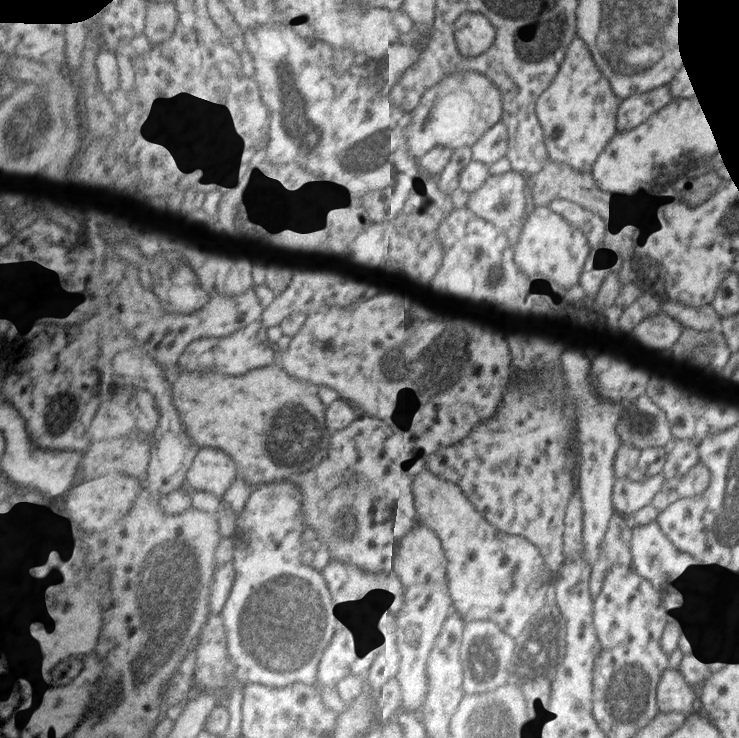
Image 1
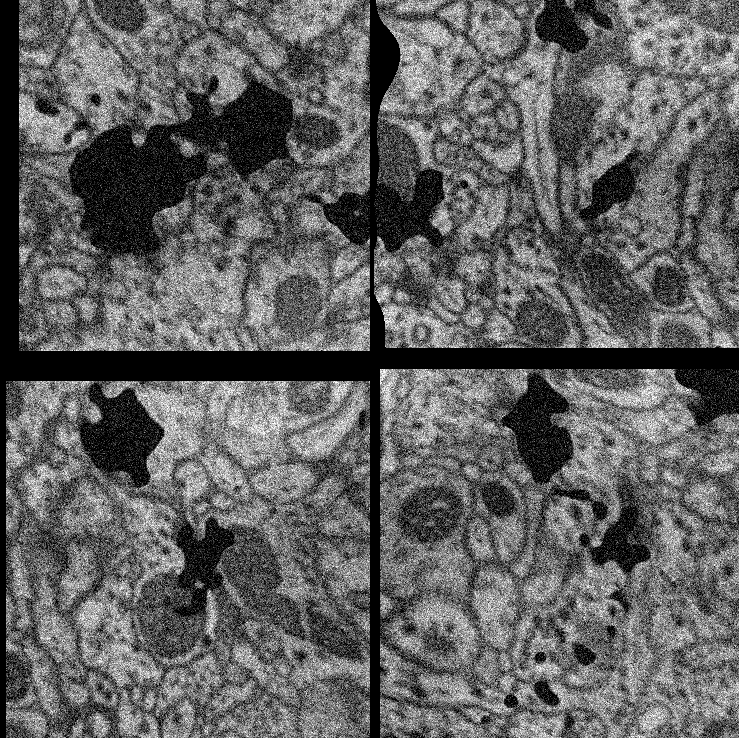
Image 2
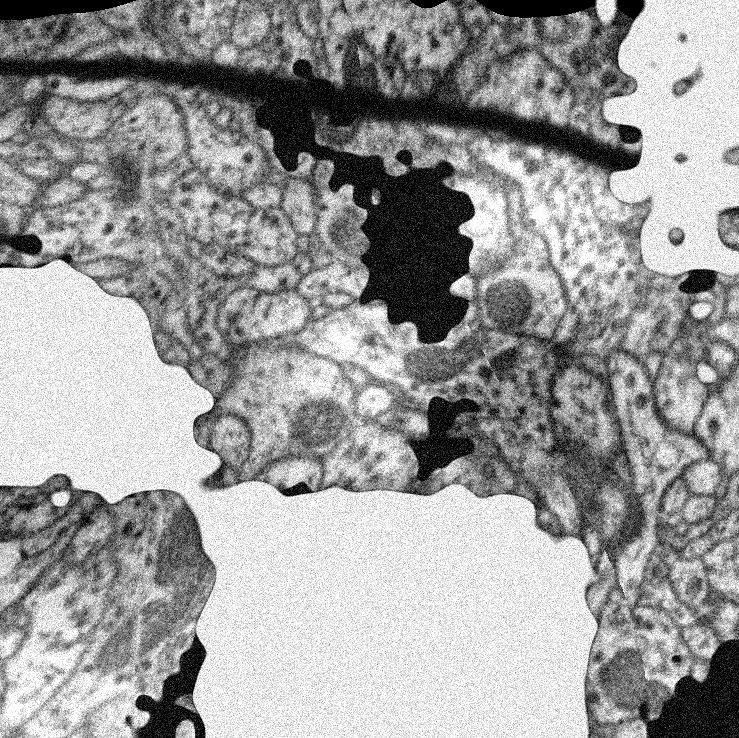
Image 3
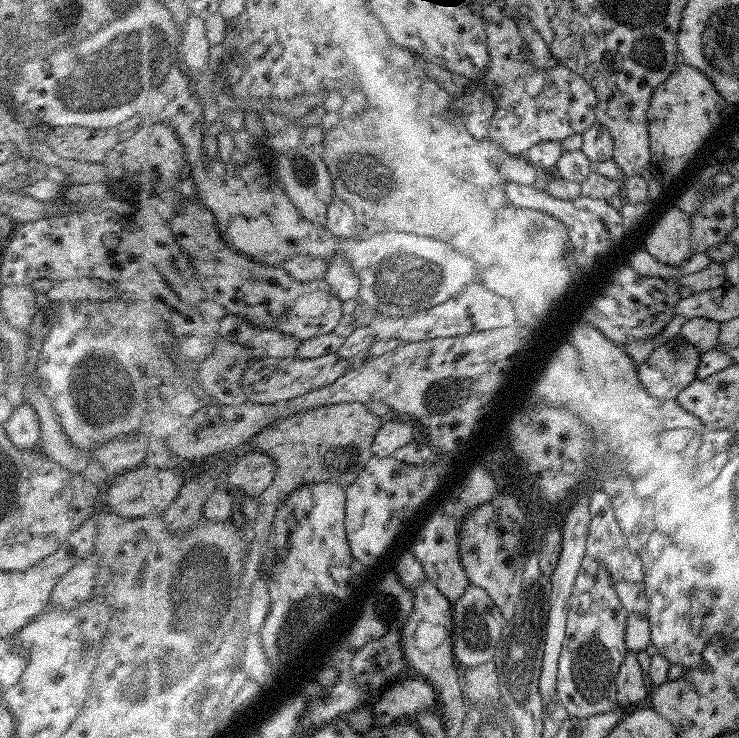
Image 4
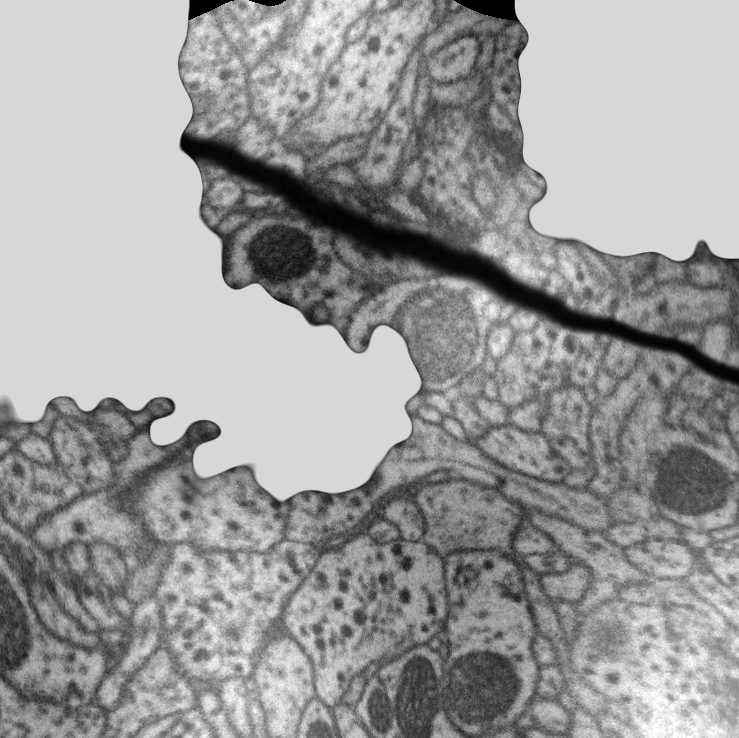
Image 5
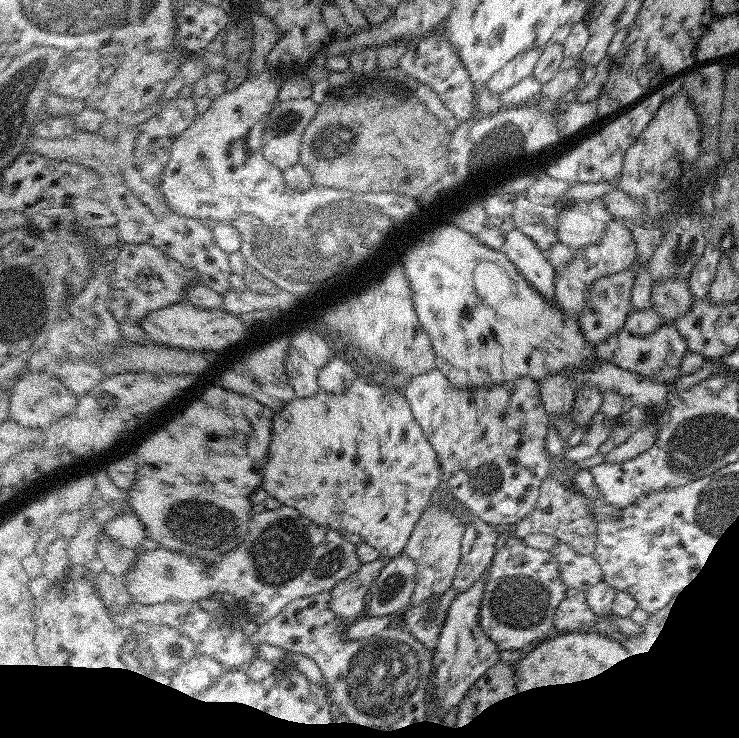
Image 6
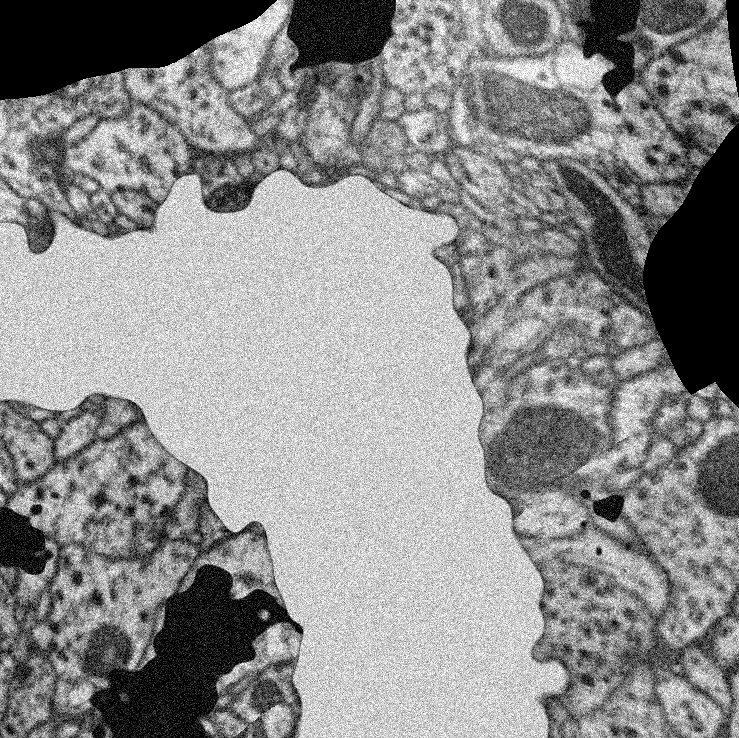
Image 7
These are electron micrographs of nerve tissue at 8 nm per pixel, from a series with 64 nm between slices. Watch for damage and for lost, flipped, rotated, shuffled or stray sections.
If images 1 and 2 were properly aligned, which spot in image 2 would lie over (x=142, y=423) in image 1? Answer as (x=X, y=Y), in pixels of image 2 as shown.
(x=238, y=431)

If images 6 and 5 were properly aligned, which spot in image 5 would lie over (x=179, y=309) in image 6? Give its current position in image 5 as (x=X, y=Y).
(x=535, y=443)

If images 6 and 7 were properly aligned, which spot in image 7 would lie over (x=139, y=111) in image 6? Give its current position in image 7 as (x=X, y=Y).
(x=489, y=217)

